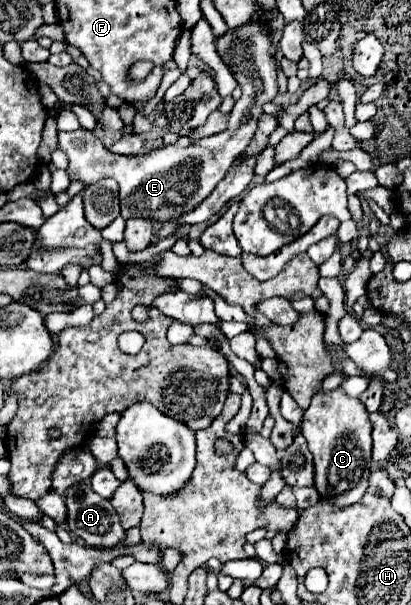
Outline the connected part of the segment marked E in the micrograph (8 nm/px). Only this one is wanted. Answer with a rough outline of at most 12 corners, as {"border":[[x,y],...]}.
{"border":[[271,38],[215,40],[243,96],[213,138],[139,156],[59,132],[71,180],[115,178],[123,218],[169,222],[201,204],[277,94]]}

